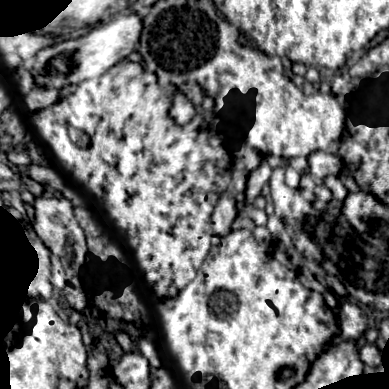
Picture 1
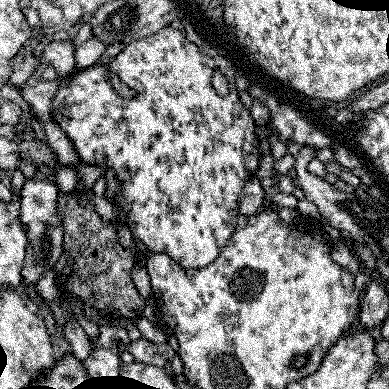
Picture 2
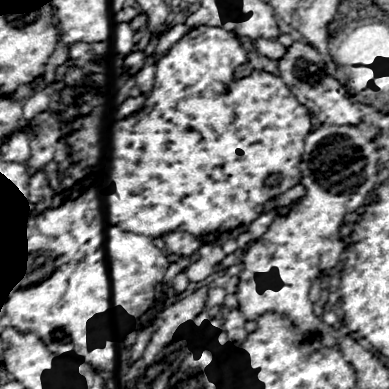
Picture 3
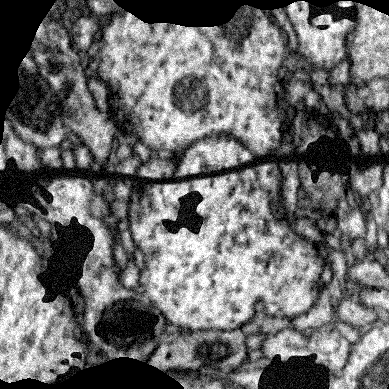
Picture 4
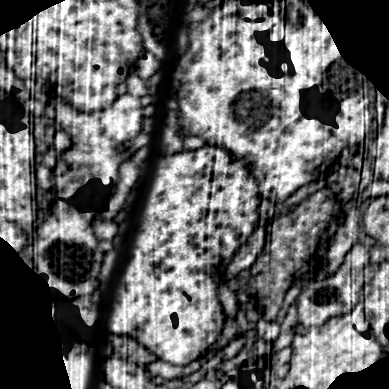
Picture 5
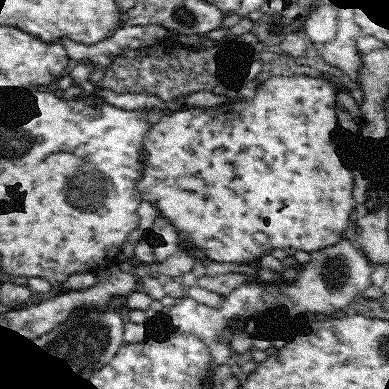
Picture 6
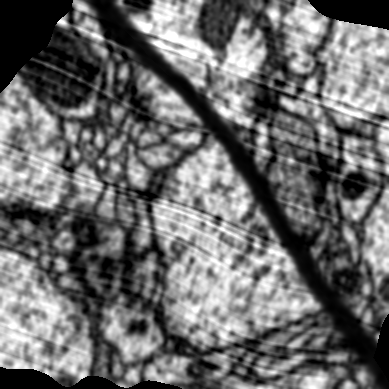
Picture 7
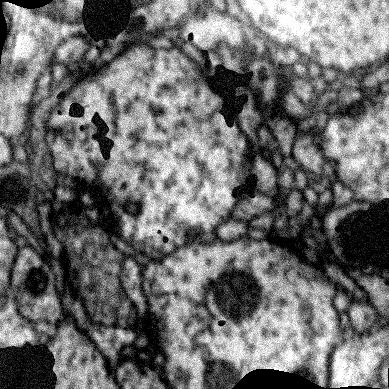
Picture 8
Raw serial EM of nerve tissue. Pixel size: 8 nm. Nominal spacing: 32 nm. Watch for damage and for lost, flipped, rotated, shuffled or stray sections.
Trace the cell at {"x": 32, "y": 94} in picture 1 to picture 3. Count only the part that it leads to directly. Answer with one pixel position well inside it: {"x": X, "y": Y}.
{"x": 271, "y": 50}

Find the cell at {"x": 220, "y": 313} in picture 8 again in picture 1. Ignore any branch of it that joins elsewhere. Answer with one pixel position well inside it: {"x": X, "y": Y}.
{"x": 243, "y": 332}

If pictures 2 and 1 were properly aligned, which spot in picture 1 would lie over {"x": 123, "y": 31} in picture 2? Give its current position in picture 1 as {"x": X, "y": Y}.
{"x": 71, "y": 73}

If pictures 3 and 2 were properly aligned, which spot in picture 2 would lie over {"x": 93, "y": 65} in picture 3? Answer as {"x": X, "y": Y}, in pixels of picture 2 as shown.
{"x": 46, "y": 267}

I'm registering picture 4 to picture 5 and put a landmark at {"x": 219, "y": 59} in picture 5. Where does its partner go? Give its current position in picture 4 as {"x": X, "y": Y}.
{"x": 135, "y": 80}

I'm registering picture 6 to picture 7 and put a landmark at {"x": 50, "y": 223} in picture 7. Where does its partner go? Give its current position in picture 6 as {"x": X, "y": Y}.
{"x": 222, "y": 350}

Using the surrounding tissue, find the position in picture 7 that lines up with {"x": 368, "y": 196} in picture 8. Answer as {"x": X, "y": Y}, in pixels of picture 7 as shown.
{"x": 52, "y": 118}

